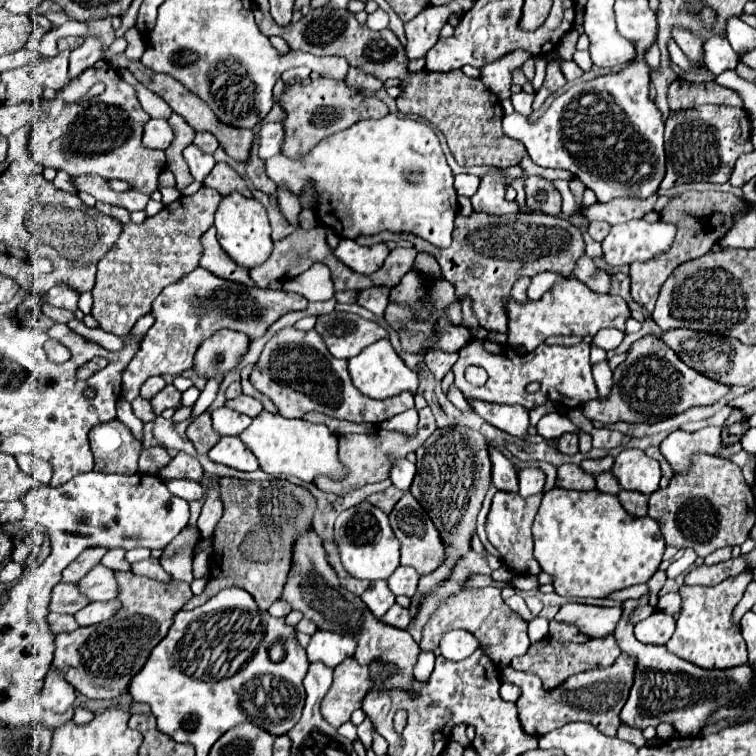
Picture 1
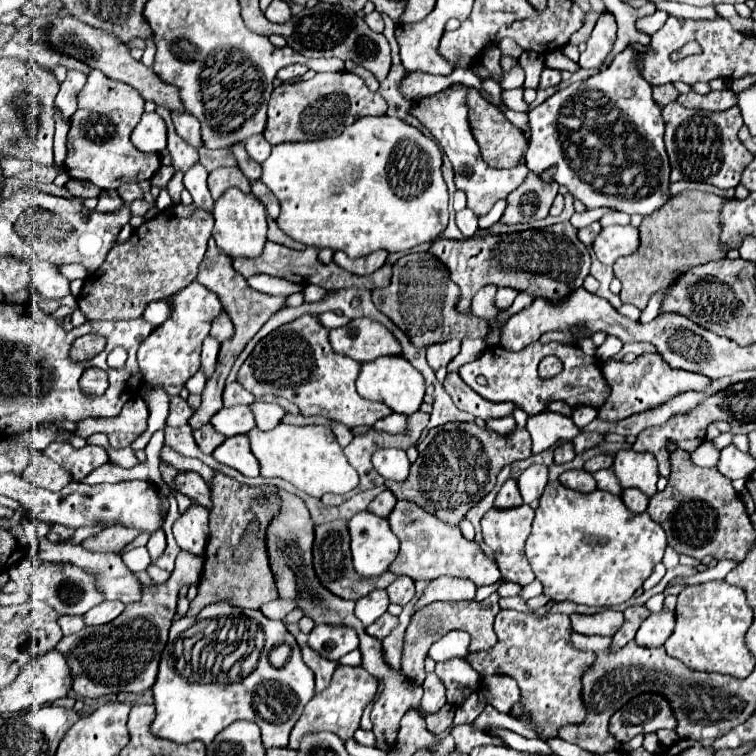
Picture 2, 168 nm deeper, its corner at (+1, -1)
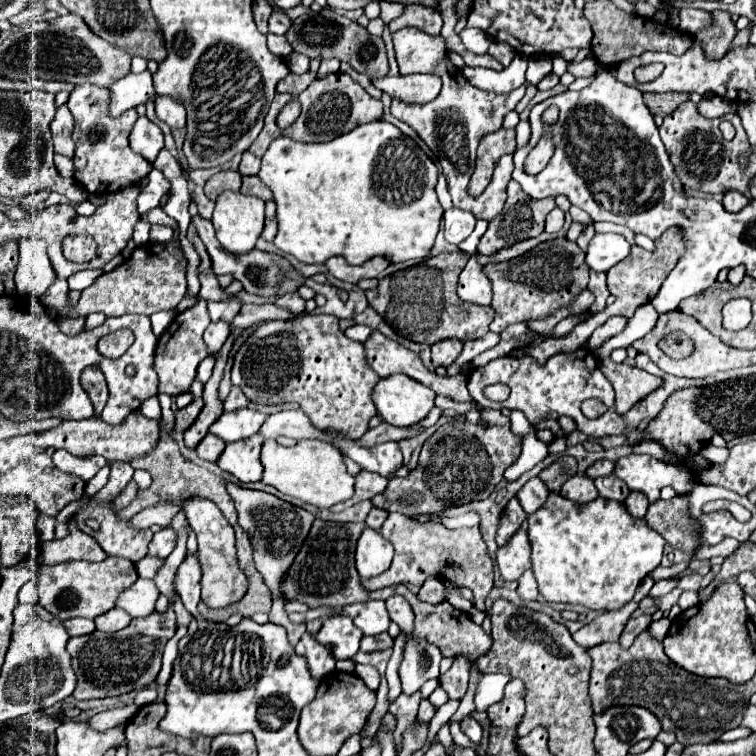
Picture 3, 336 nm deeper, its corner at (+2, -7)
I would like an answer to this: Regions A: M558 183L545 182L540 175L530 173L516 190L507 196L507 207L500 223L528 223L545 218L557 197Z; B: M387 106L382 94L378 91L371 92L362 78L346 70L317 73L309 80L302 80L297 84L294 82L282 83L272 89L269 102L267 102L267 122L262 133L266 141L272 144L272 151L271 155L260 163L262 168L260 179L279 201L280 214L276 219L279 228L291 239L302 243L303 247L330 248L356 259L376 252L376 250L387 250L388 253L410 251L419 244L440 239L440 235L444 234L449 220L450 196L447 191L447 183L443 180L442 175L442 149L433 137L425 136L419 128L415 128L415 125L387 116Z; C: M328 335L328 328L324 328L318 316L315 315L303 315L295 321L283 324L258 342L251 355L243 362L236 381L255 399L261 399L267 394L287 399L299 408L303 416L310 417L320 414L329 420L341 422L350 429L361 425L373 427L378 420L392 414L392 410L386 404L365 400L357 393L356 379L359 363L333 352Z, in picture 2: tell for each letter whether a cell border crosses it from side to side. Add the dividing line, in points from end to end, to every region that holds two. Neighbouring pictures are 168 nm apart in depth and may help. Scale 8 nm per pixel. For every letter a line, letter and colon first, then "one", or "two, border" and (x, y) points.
A: one
B: two, border (385, 115), (359, 117), (330, 138), (287, 141), (272, 147)
C: one

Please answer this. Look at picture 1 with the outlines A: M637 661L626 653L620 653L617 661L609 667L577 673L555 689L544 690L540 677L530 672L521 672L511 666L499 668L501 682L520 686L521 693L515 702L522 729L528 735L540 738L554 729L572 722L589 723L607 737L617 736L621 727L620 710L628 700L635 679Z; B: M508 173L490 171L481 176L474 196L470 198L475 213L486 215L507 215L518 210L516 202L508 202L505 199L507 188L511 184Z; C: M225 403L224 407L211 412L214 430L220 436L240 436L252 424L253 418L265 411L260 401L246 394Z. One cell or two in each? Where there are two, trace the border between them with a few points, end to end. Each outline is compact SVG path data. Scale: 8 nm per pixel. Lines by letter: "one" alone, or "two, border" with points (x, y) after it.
A: one
B: one
C: two, border (224, 406), (247, 414), (252, 418)

